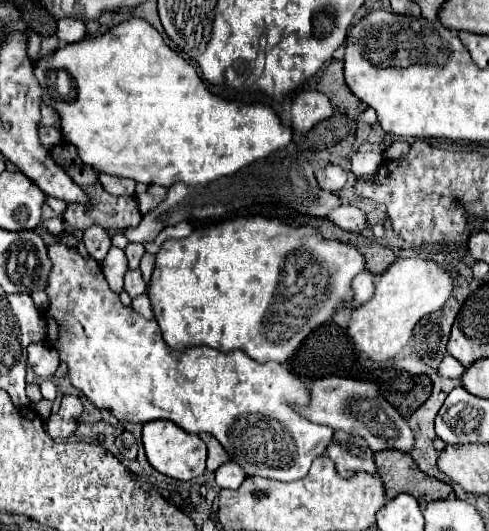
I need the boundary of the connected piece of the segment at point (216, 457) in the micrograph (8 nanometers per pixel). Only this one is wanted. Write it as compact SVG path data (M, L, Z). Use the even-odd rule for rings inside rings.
M199 433L199 437L205 441L207 445L207 471L215 471L217 467L221 467L223 463L229 461L229 455L227 451L221 447L221 443L213 437L213 435L207 435L207 433Z

